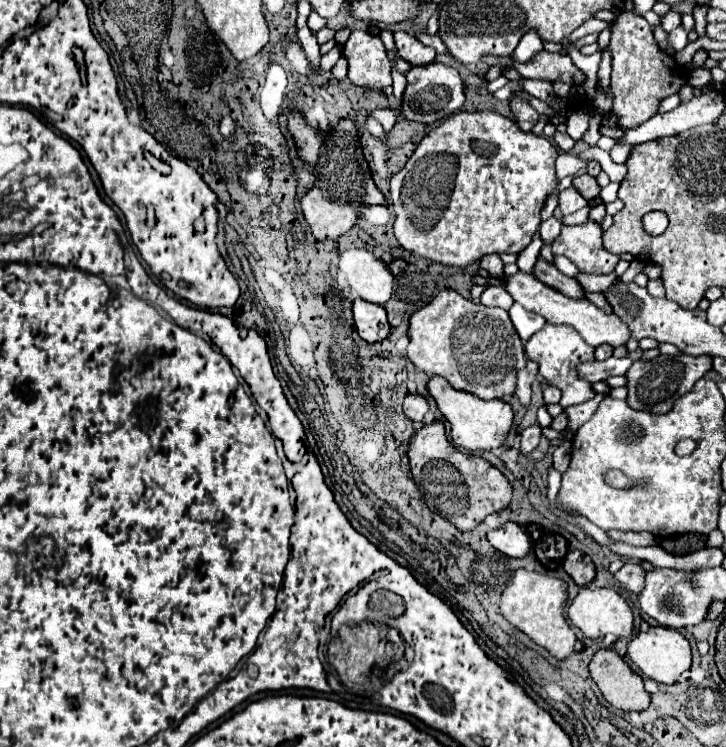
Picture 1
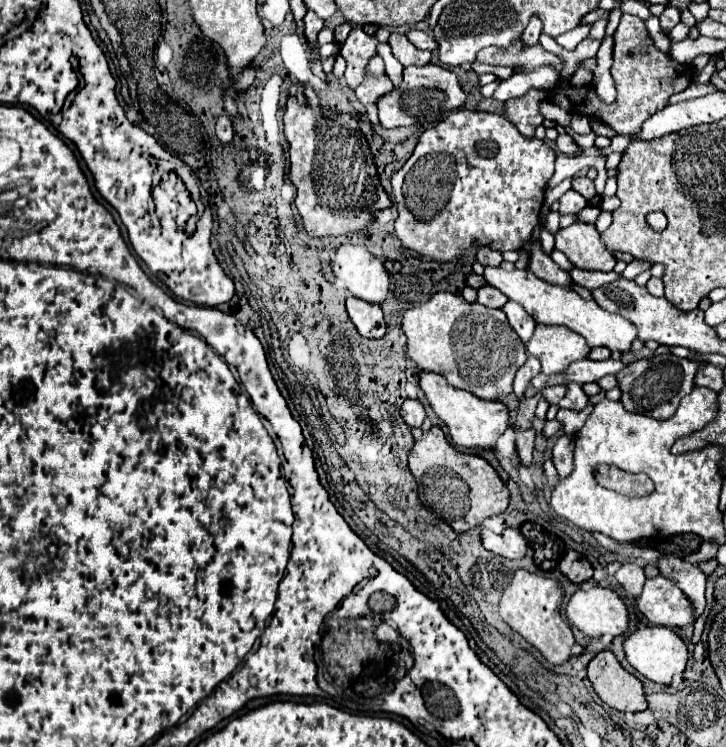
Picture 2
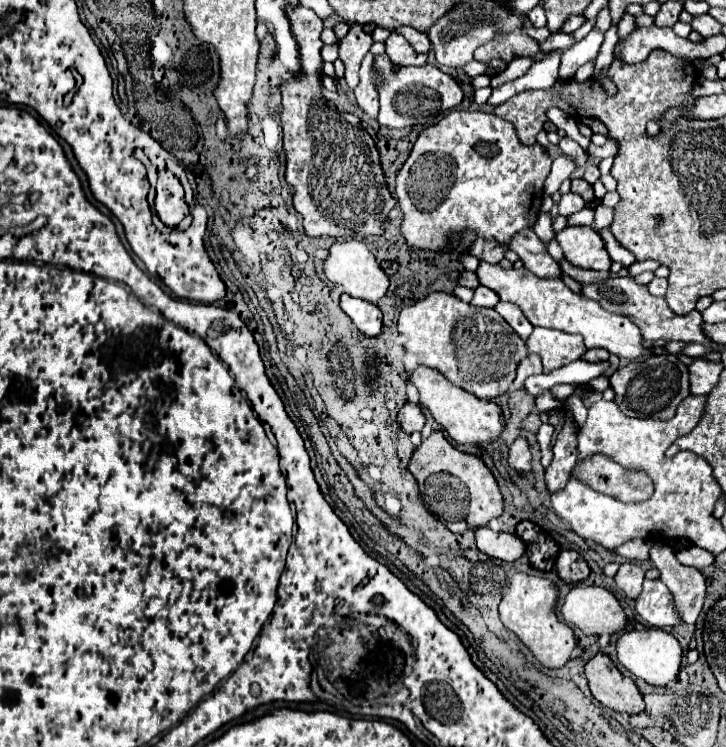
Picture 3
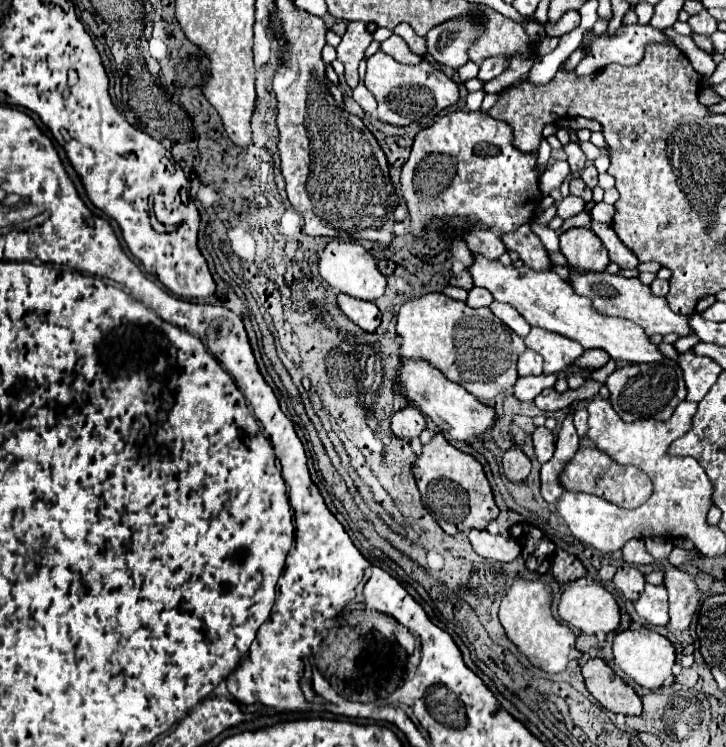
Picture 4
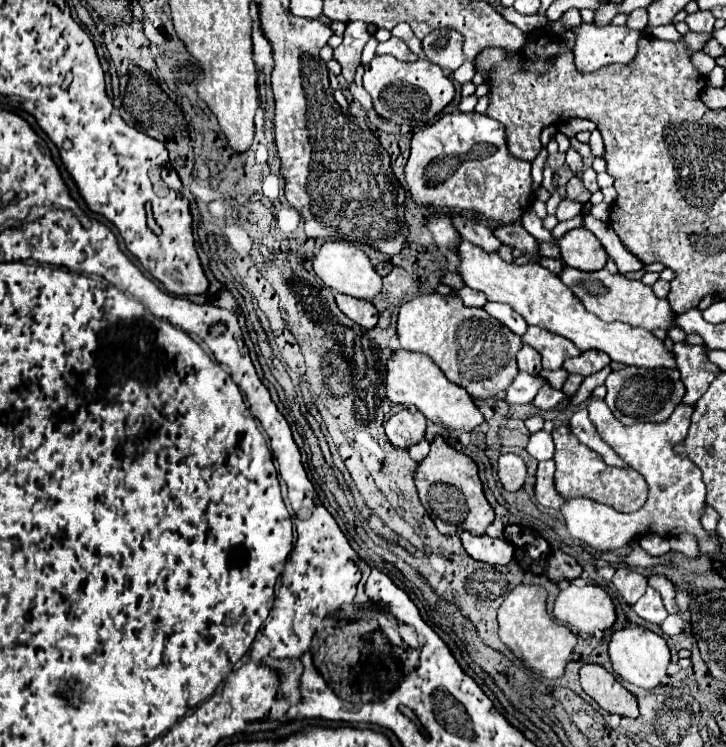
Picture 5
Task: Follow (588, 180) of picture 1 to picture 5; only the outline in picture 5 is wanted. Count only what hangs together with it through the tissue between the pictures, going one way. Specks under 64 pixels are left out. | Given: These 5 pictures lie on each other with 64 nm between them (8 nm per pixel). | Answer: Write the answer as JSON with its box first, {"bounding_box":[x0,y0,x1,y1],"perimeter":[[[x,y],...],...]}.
{"bounding_box":[566,176,590,204],"perimeter":[[[572,176],[566,184],[566,198],[568,200],[574,200],[574,202],[580,202],[580,204],[586,204],[590,200],[590,192],[584,188],[582,180],[578,176]]]}

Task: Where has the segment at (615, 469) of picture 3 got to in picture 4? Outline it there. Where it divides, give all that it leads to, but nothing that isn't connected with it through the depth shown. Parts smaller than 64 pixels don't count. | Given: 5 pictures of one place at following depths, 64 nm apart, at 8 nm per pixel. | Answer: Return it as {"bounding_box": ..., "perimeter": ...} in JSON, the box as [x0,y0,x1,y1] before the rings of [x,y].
{"bounding_box":[560,446,652,508],"perimeter":[[[580,446],[578,452],[564,464],[560,472],[560,484],[564,490],[570,492],[588,492],[594,496],[600,496],[620,508],[638,508],[644,504],[652,494],[652,482],[644,472],[632,466],[620,466],[614,460],[610,460],[604,452],[596,448],[584,448]]]}

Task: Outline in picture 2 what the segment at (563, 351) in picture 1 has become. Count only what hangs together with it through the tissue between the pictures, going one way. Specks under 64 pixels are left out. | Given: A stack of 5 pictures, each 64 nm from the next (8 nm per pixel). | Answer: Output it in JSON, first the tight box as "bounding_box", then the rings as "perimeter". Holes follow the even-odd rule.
{"bounding_box":[526,326,590,410],"perimeter":[[[536,326],[526,350],[540,358],[544,374],[564,372],[568,364],[586,358],[590,352],[586,340],[564,326]],[[568,384],[566,396],[560,400],[560,408],[570,408],[570,410],[584,410],[588,402],[588,396],[582,392],[582,386],[578,384]]]}

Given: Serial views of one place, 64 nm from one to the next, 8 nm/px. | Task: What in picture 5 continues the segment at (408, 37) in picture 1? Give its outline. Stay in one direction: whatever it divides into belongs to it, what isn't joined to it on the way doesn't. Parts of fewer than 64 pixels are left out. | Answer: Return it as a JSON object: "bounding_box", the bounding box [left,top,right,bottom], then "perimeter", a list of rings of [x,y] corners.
{"bounding_box":[376,38,418,62],"perimeter":[[[390,38],[388,42],[382,42],[382,44],[378,44],[378,48],[376,48],[376,56],[382,56],[382,54],[390,54],[390,56],[396,56],[398,60],[402,60],[402,62],[414,62],[414,60],[418,60],[418,56],[416,54],[412,54],[410,50],[408,50],[408,46],[400,40],[400,38]]]}

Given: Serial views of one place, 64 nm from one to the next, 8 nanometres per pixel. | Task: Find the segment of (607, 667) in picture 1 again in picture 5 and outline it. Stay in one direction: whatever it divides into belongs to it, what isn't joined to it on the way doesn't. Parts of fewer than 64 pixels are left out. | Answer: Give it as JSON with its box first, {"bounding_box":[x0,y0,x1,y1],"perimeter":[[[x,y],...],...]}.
{"bounding_box":[580,664,638,718],"perimeter":[[[598,664],[582,666],[580,686],[602,710],[628,718],[638,716],[636,698],[602,666]]]}

